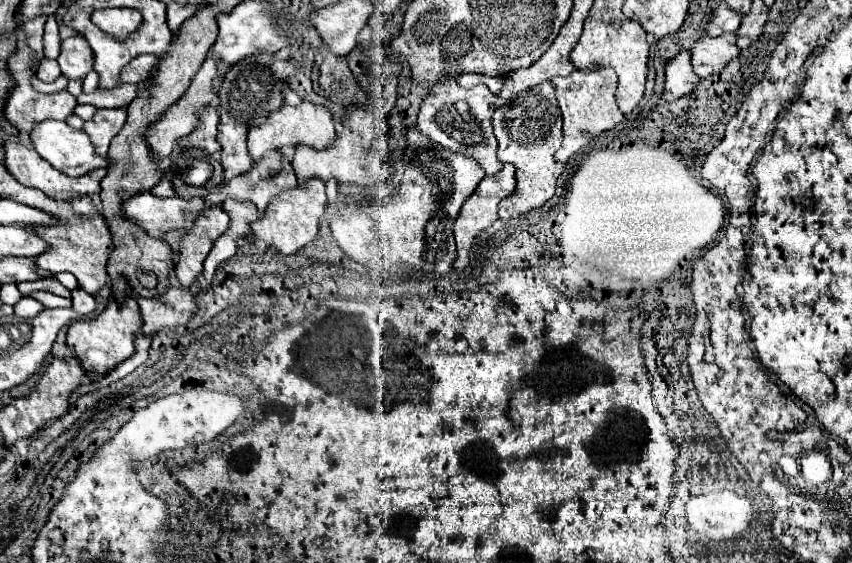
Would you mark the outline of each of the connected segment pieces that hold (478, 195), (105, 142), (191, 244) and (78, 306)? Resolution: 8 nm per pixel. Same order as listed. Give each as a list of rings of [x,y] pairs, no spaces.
[[[507,163],[497,175],[485,177],[477,185],[477,191],[465,201],[465,205],[461,207],[461,213],[455,221],[455,227],[453,227],[453,235],[455,235],[455,243],[457,243],[457,259],[453,261],[453,269],[463,271],[469,265],[469,247],[471,247],[469,241],[473,241],[473,237],[479,237],[481,231],[485,231],[487,227],[491,227],[499,219],[499,215],[497,215],[499,203],[515,191],[515,183],[517,183],[515,181],[515,167]]]
[[[119,107],[119,109],[97,109],[93,119],[85,123],[83,129],[91,137],[95,151],[99,155],[107,155],[111,139],[123,129],[125,121],[127,121],[127,109]]]
[[[211,207],[201,213],[195,227],[181,239],[181,255],[175,265],[179,283],[189,289],[203,273],[203,261],[209,255],[213,241],[229,229],[229,215],[221,207]]]
[[[83,289],[71,291],[71,299],[73,299],[73,309],[81,315],[89,315],[95,309],[95,299],[89,293],[85,293]]]

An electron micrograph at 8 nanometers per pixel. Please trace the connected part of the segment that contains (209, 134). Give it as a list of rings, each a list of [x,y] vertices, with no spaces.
[[[215,105],[205,107],[199,117],[201,117],[199,127],[193,133],[189,133],[187,137],[183,137],[179,141],[179,147],[185,149],[185,151],[191,151],[191,149],[203,149],[207,153],[219,151],[219,141],[217,141],[219,113],[217,113]]]

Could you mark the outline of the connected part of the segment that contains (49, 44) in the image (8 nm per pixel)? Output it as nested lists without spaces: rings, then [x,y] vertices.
[[[49,15],[49,17],[47,17],[43,43],[45,43],[45,57],[49,57],[49,59],[57,59],[57,57],[59,57],[59,45],[61,45],[61,39],[59,39],[57,21],[55,21],[55,17],[53,17],[53,15]]]

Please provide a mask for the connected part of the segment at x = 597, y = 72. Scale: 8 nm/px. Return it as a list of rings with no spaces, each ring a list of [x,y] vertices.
[[[609,67],[591,69],[591,71],[573,71],[567,77],[551,79],[555,85],[557,103],[563,113],[563,145],[557,151],[557,159],[565,163],[579,147],[587,145],[589,137],[601,135],[603,131],[613,129],[617,123],[621,123],[623,113],[617,107],[615,91],[617,91],[617,75]]]

